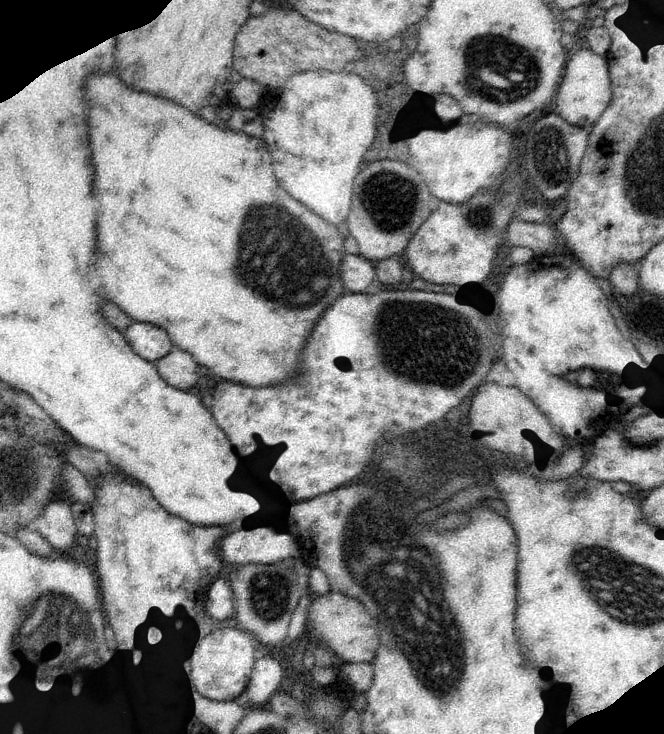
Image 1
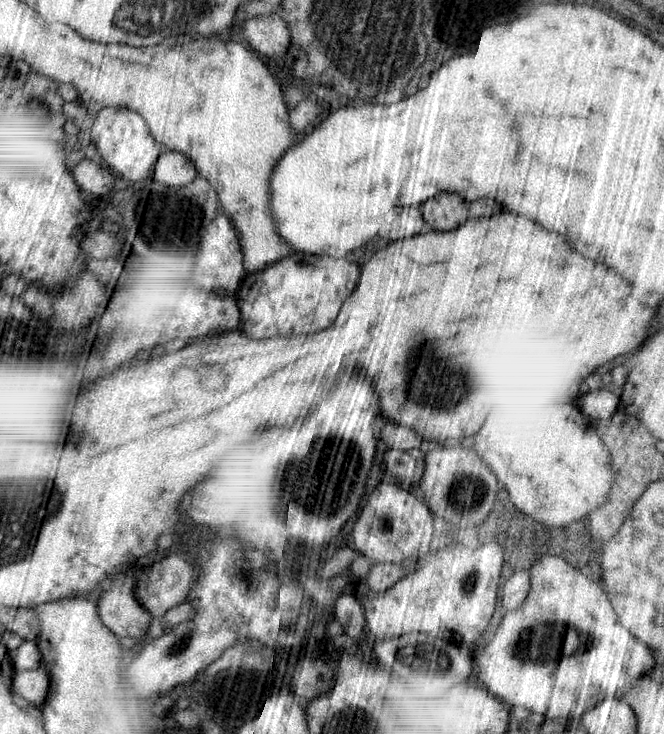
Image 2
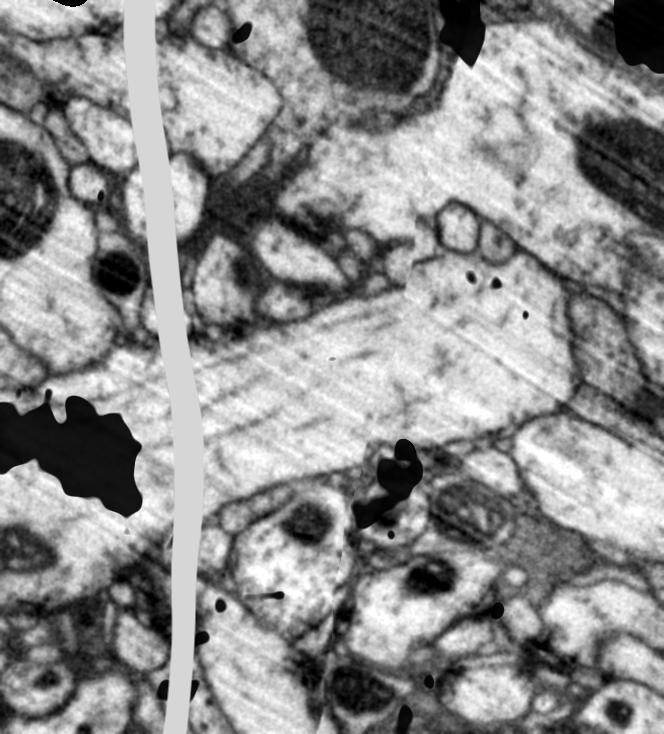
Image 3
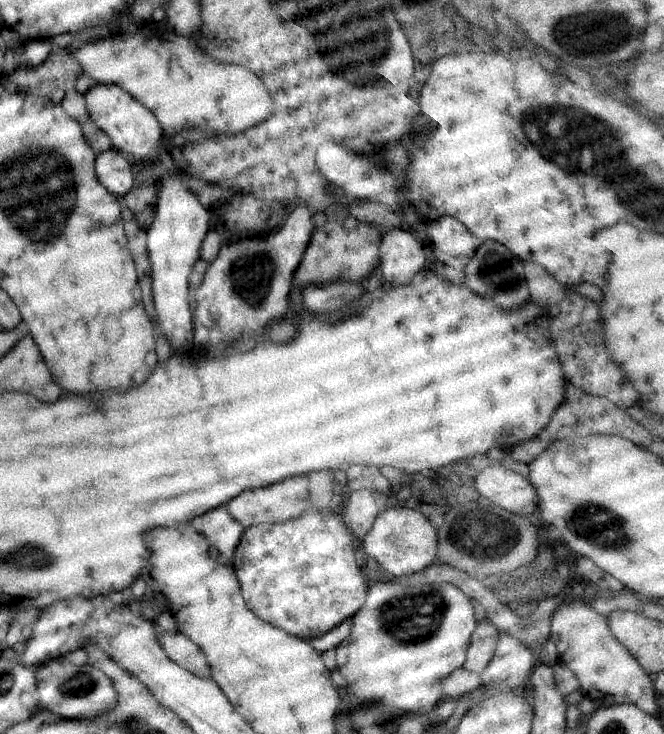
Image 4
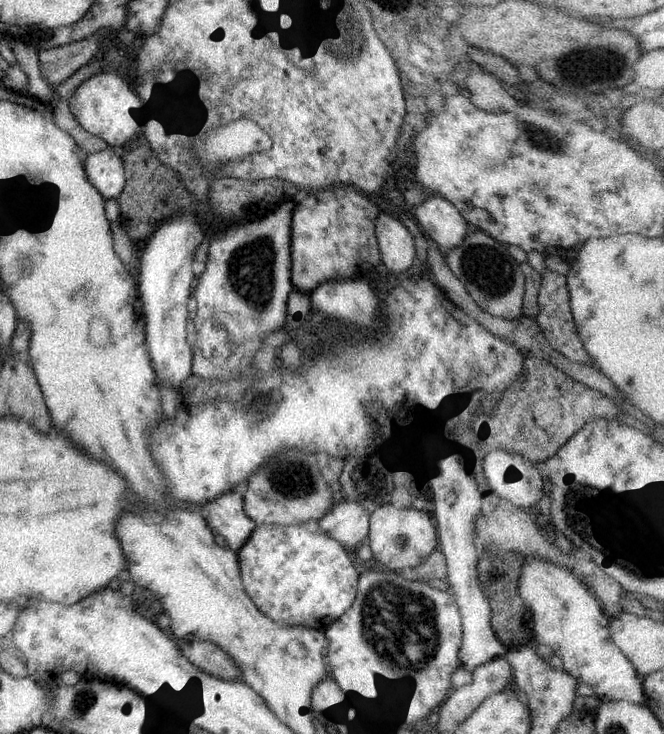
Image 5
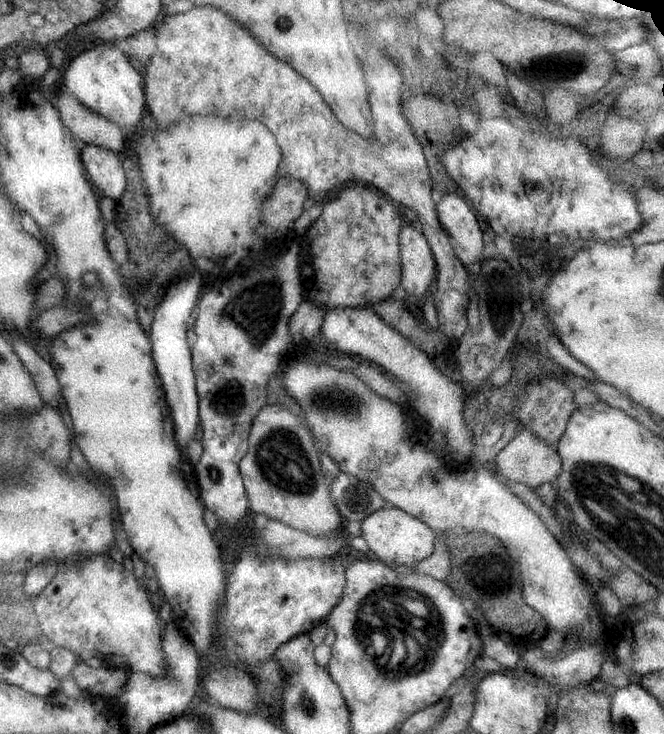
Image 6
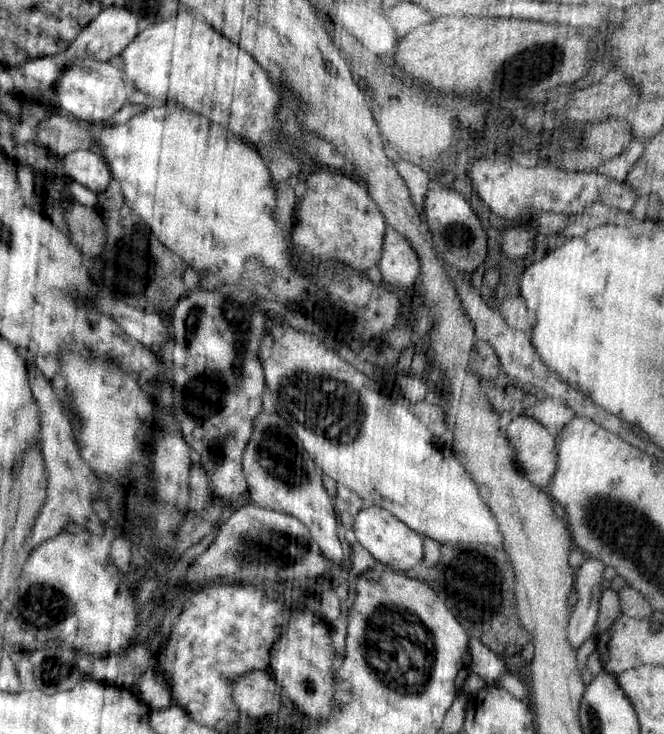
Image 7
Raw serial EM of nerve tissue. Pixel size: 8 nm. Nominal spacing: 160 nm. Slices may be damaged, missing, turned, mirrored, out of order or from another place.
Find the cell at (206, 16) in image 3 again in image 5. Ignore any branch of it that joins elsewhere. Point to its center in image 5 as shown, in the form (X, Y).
(144, 14)

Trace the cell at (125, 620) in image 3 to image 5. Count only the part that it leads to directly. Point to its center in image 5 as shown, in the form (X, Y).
(205, 655)

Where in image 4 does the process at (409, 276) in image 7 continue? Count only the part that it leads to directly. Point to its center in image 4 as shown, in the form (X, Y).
(402, 255)

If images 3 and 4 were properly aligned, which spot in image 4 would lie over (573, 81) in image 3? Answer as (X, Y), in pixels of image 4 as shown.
(547, 85)

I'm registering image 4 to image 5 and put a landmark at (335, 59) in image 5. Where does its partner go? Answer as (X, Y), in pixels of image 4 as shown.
(358, 70)

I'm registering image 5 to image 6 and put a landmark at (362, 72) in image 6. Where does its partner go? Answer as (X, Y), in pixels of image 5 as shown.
(344, 71)

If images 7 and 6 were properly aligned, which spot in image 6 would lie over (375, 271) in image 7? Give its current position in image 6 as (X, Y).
(390, 271)

